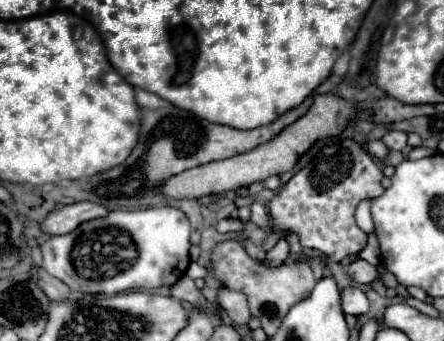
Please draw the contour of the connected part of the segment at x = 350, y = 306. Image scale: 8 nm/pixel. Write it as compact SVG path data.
M347 287L341 291L341 299L343 299L343 311L347 315L355 315L361 317L369 311L369 301L367 295L359 289L359 287Z

